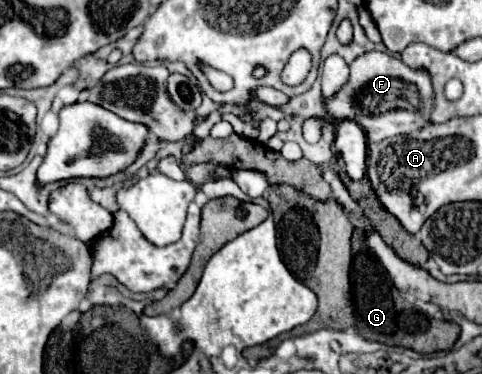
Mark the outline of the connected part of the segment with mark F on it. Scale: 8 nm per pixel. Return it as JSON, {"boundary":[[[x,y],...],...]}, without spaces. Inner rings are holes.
{"boundary":[[[368,51],[350,63],[348,83],[324,103],[324,109],[334,123],[342,119],[356,121],[364,129],[368,141],[410,135],[420,131],[424,123],[430,121],[430,113],[434,109],[432,83],[424,71],[404,67],[398,57],[382,51]]]}

